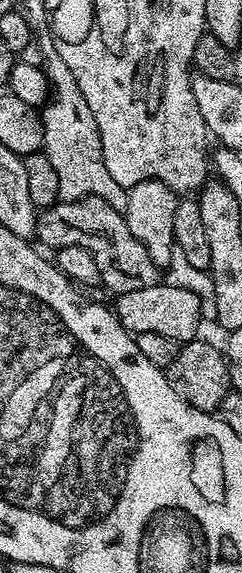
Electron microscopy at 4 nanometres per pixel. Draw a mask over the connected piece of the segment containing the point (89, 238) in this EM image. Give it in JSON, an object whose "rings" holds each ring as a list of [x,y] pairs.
{"rings":[[[99,196],[63,200],[53,208],[41,209],[34,236],[43,249],[80,246],[88,250],[96,262],[96,270],[100,270],[101,287],[113,294],[159,283],[160,269],[154,265],[152,258],[148,258],[148,250],[144,250],[144,246],[140,246],[140,242],[128,230],[125,215],[112,210],[112,206],[108,206],[108,202]]]}

